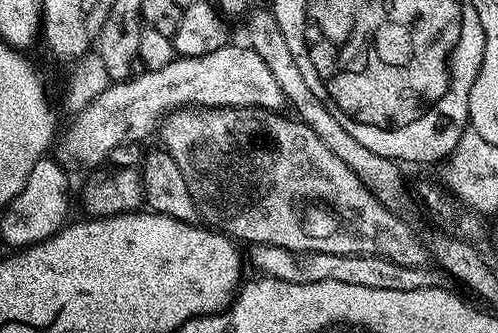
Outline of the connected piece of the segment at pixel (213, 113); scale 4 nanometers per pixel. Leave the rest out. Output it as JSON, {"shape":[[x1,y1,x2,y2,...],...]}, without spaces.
{"shape":[[185,106,175,108,162,120,160,124,160,136,162,132,162,144,165,155,170,156,176,162,180,174,184,174,186,188,194,200,194,207,203,216,207,225,213,226,217,231,233,238,235,241,247,240,247,245,271,244,277,248,283,248,289,252,319,252,320,254,348,254,349,256,379,256,388,258,388,262,396,262,400,266,423,267,427,263,428,253,423,237,418,237,404,221,398,217,399,213,393,208,386,208,370,192,364,184,334,154,324,146,312,132,308,125,297,119,285,120,277,111,266,111,262,108,203,108,201,106]]}

